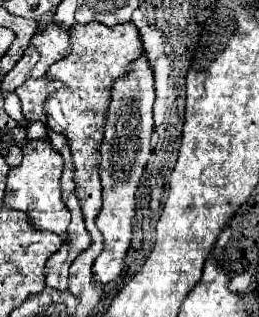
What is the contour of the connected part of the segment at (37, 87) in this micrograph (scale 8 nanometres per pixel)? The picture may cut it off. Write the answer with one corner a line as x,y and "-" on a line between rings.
42,76
42,78
36,78
36,80
26,80
20,88
16,88
16,96
22,102
24,118
28,122
40,120
42,124
46,124
46,114
42,110
42,104
48,98
48,94
58,90
60,86
62,86
60,80
54,80
50,76

